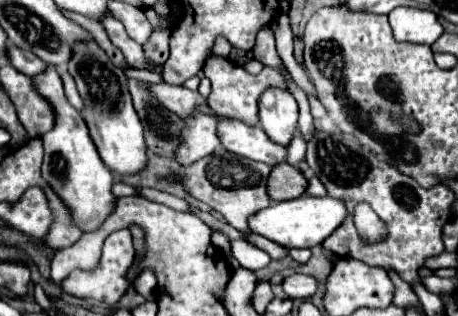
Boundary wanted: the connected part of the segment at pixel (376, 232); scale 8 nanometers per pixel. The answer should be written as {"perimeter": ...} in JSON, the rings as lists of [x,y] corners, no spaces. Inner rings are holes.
{"perimeter":[[[358,203],[354,207],[352,219],[354,219],[354,225],[362,233],[366,243],[375,243],[383,239],[385,225],[376,217],[376,213],[372,211],[372,207],[368,203]]]}

